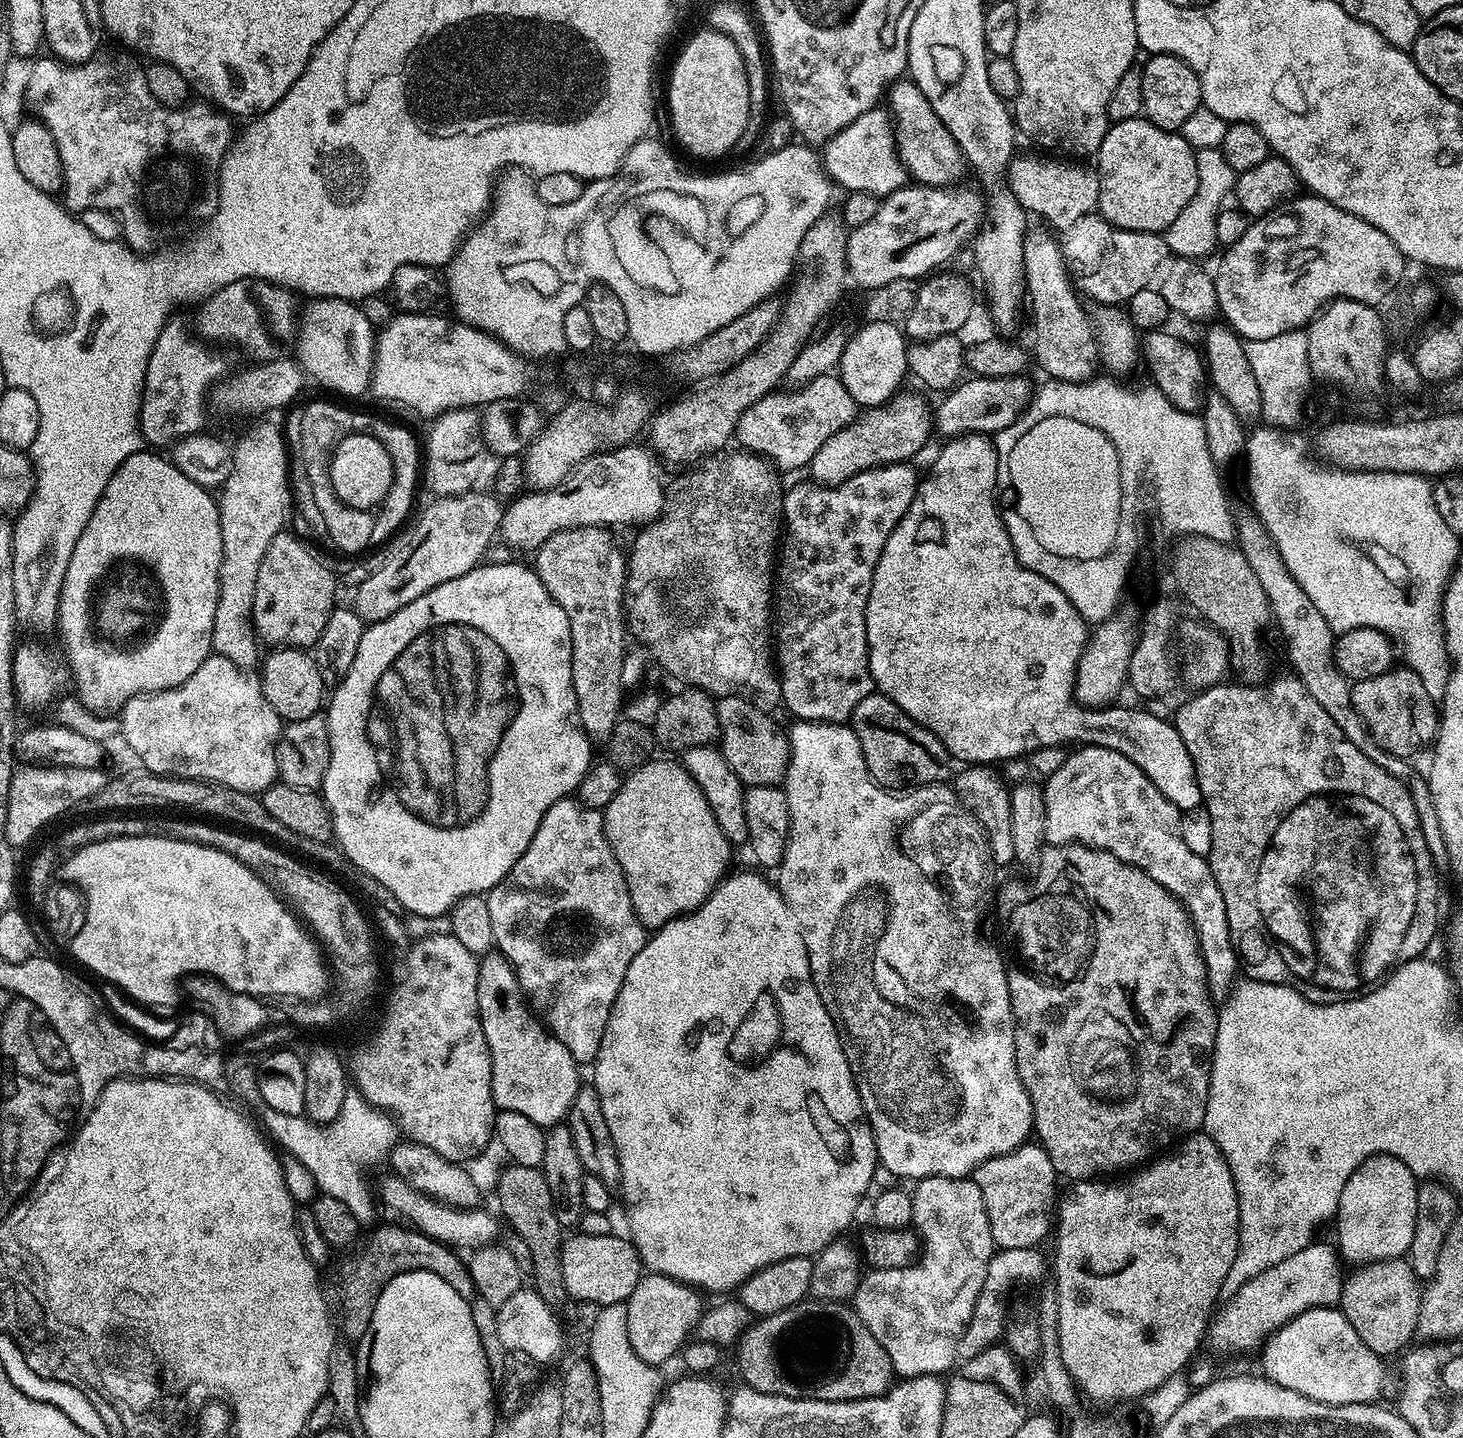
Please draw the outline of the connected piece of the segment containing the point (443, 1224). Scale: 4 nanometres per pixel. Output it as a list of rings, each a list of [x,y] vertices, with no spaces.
[[[388,1174],[388,1177],[385,1178],[384,1186],[380,1192],[378,1190],[378,1200],[383,1207],[385,1204],[390,1211],[405,1216],[405,1218],[400,1218],[407,1221],[417,1232],[424,1232],[430,1238],[456,1250],[461,1250],[460,1248],[468,1248],[467,1250],[485,1248],[497,1239],[497,1217],[495,1215],[492,1217],[490,1213],[484,1212],[485,1210],[461,1210],[449,1208],[447,1204],[439,1204],[436,1200],[411,1188],[401,1176],[395,1174]]]

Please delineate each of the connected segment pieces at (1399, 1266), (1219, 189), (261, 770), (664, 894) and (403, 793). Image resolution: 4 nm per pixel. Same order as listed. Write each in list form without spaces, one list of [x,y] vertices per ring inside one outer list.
[[[1404,1258],[1370,1260],[1361,1263],[1343,1277],[1338,1307],[1346,1322],[1354,1326],[1354,1334],[1362,1338],[1370,1350],[1381,1358],[1392,1356],[1414,1332],[1416,1314],[1420,1311],[1422,1284]]]
[[[1204,147],[1196,151],[1198,187],[1193,198],[1186,204],[1182,213],[1174,218],[1163,232],[1164,240],[1175,256],[1202,260],[1213,249],[1217,249],[1217,216],[1231,197],[1236,185],[1237,173],[1233,170],[1219,147]]]
[[[209,654],[177,688],[161,692],[144,692],[126,702],[118,719],[122,740],[141,760],[142,768],[154,775],[184,777],[222,783],[234,790],[262,794],[271,784],[277,783],[276,742],[280,739],[280,715],[266,700],[259,675],[239,668],[225,656]]]
[[[652,758],[641,765],[640,768],[629,771],[623,777],[618,794],[614,794],[614,802],[610,802],[610,806],[606,806],[602,811],[604,814],[604,833],[608,839],[608,845],[614,854],[614,858],[618,858],[618,866],[622,866],[626,886],[630,890],[630,902],[634,906],[637,919],[640,920],[640,924],[645,930],[660,928],[663,924],[668,924],[671,920],[677,920],[679,916],[687,916],[695,908],[700,907],[707,900],[710,893],[718,887],[720,881],[729,875],[730,869],[733,867],[731,864],[734,845],[726,838],[726,834],[722,834],[722,826],[718,826],[718,822],[706,802],[706,794],[702,794],[698,782],[694,782],[694,778],[686,771],[683,763],[676,761],[675,764],[672,760]]]
[[[516,562],[507,564],[481,563],[450,582],[442,582],[442,586],[422,594],[422,598],[402,606],[402,610],[398,610],[390,618],[380,620],[376,624],[368,624],[362,634],[362,642],[358,642],[358,654],[354,654],[354,666],[350,666],[346,678],[335,685],[333,692],[336,693],[333,696],[331,693],[326,704],[328,737],[330,738],[330,766],[326,770],[322,795],[332,818],[335,843],[340,843],[341,850],[348,855],[348,860],[354,867],[361,868],[368,876],[373,876],[405,908],[405,913],[414,916],[443,917],[452,911],[458,899],[476,893],[487,894],[510,871],[514,866],[514,862],[518,862],[518,858],[522,858],[522,854],[526,850],[526,846],[530,846],[530,838],[534,838],[546,810],[550,810],[550,806],[554,806],[554,802],[571,797],[594,763],[594,757],[592,757],[593,745],[590,743],[588,735],[581,730],[580,719],[576,713],[576,695],[574,694],[574,682],[572,681],[570,622],[566,618],[566,610],[562,610],[562,606],[558,606],[558,602],[554,602],[554,598],[550,598],[546,586],[542,586],[542,582],[536,577],[535,571],[529,565],[527,568],[526,565],[516,564]]]

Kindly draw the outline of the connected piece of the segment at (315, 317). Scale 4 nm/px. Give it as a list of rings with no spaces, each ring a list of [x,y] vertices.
[[[312,298],[307,301],[309,303],[305,306],[303,305],[302,311],[298,316],[298,331],[294,341],[294,356],[298,361],[305,377],[309,381],[312,380],[316,384],[321,384],[324,388],[329,388],[332,392],[337,392],[340,396],[360,396],[365,391],[369,391],[370,385],[372,383],[372,370],[374,367],[374,351],[375,351],[375,341],[374,341],[374,327],[371,322],[366,320],[365,315],[360,309],[359,303],[350,300],[339,300],[338,298]]]

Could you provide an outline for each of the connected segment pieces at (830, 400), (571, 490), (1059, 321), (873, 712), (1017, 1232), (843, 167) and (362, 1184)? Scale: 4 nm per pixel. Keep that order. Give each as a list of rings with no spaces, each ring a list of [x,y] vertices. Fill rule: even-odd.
[[[836,374],[814,378],[809,384],[792,390],[796,392],[784,391],[771,392],[770,395],[764,396],[758,402],[750,405],[744,424],[747,430],[741,429],[738,434],[738,440],[740,436],[741,442],[739,445],[755,452],[756,455],[770,459],[773,465],[781,471],[786,472],[790,468],[803,468],[804,470],[809,467],[826,438],[830,438],[839,428],[846,427],[847,424],[856,419],[858,406],[854,402],[854,398],[850,398],[850,390],[846,390],[846,386],[840,381],[839,375]]]
[[[632,447],[600,452],[589,460],[583,460],[561,484],[529,491],[529,496],[517,495],[509,503],[513,504],[504,508],[499,539],[516,552],[532,554],[544,545],[546,538],[567,528],[602,528],[612,524],[643,526],[655,520],[664,510],[666,488],[656,477],[649,449]]]
[[[1029,231],[1024,237],[1024,283],[1026,285],[1026,304],[1032,307],[1032,332],[1036,337],[1030,343],[1034,360],[1040,363],[1040,368],[1045,372],[1045,377],[1083,384],[1097,375],[1098,357],[1096,354],[1096,336],[1092,332],[1092,321],[1089,313],[1080,306],[1081,297],[1070,279],[1070,273],[1060,247],[1055,239],[1036,232]]]
[[[873,691],[858,706],[854,706],[850,721],[852,732],[858,738],[858,746],[862,746],[862,758],[866,762],[868,772],[877,784],[889,789],[900,790],[903,784],[908,786],[940,786],[948,776],[950,757],[946,746],[930,730],[926,730],[918,722],[914,722],[898,707],[889,696]]]
[[[1025,1142],[1012,1152],[991,1156],[972,1169],[970,1179],[976,1183],[978,1190],[982,1190],[992,1243],[997,1249],[1035,1248],[1043,1245],[1044,1235],[1047,1232],[1049,1235],[1054,1224],[1054,1209],[1058,1204],[1058,1173],[1039,1143]]]
[[[884,106],[866,110],[862,118],[854,118],[846,130],[823,145],[822,163],[829,177],[848,192],[865,192],[887,198],[890,193],[905,187],[906,169],[897,151],[894,121]]]
[[[355,1090],[346,1094],[342,1108],[328,1124],[315,1124],[305,1115],[278,1114],[278,1110],[269,1108],[264,1108],[262,1114],[265,1126],[272,1131],[271,1139],[276,1139],[287,1155],[298,1158],[298,1162],[314,1174],[317,1189],[323,1195],[343,1202],[361,1226],[371,1225],[378,1209],[378,1200],[373,1190],[368,1189],[368,1168],[389,1159],[398,1140],[398,1130],[393,1121],[367,1104]]]

